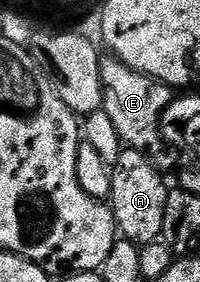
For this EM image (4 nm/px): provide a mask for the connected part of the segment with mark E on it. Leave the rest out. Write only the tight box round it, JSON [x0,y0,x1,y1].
[100,57,176,157]

